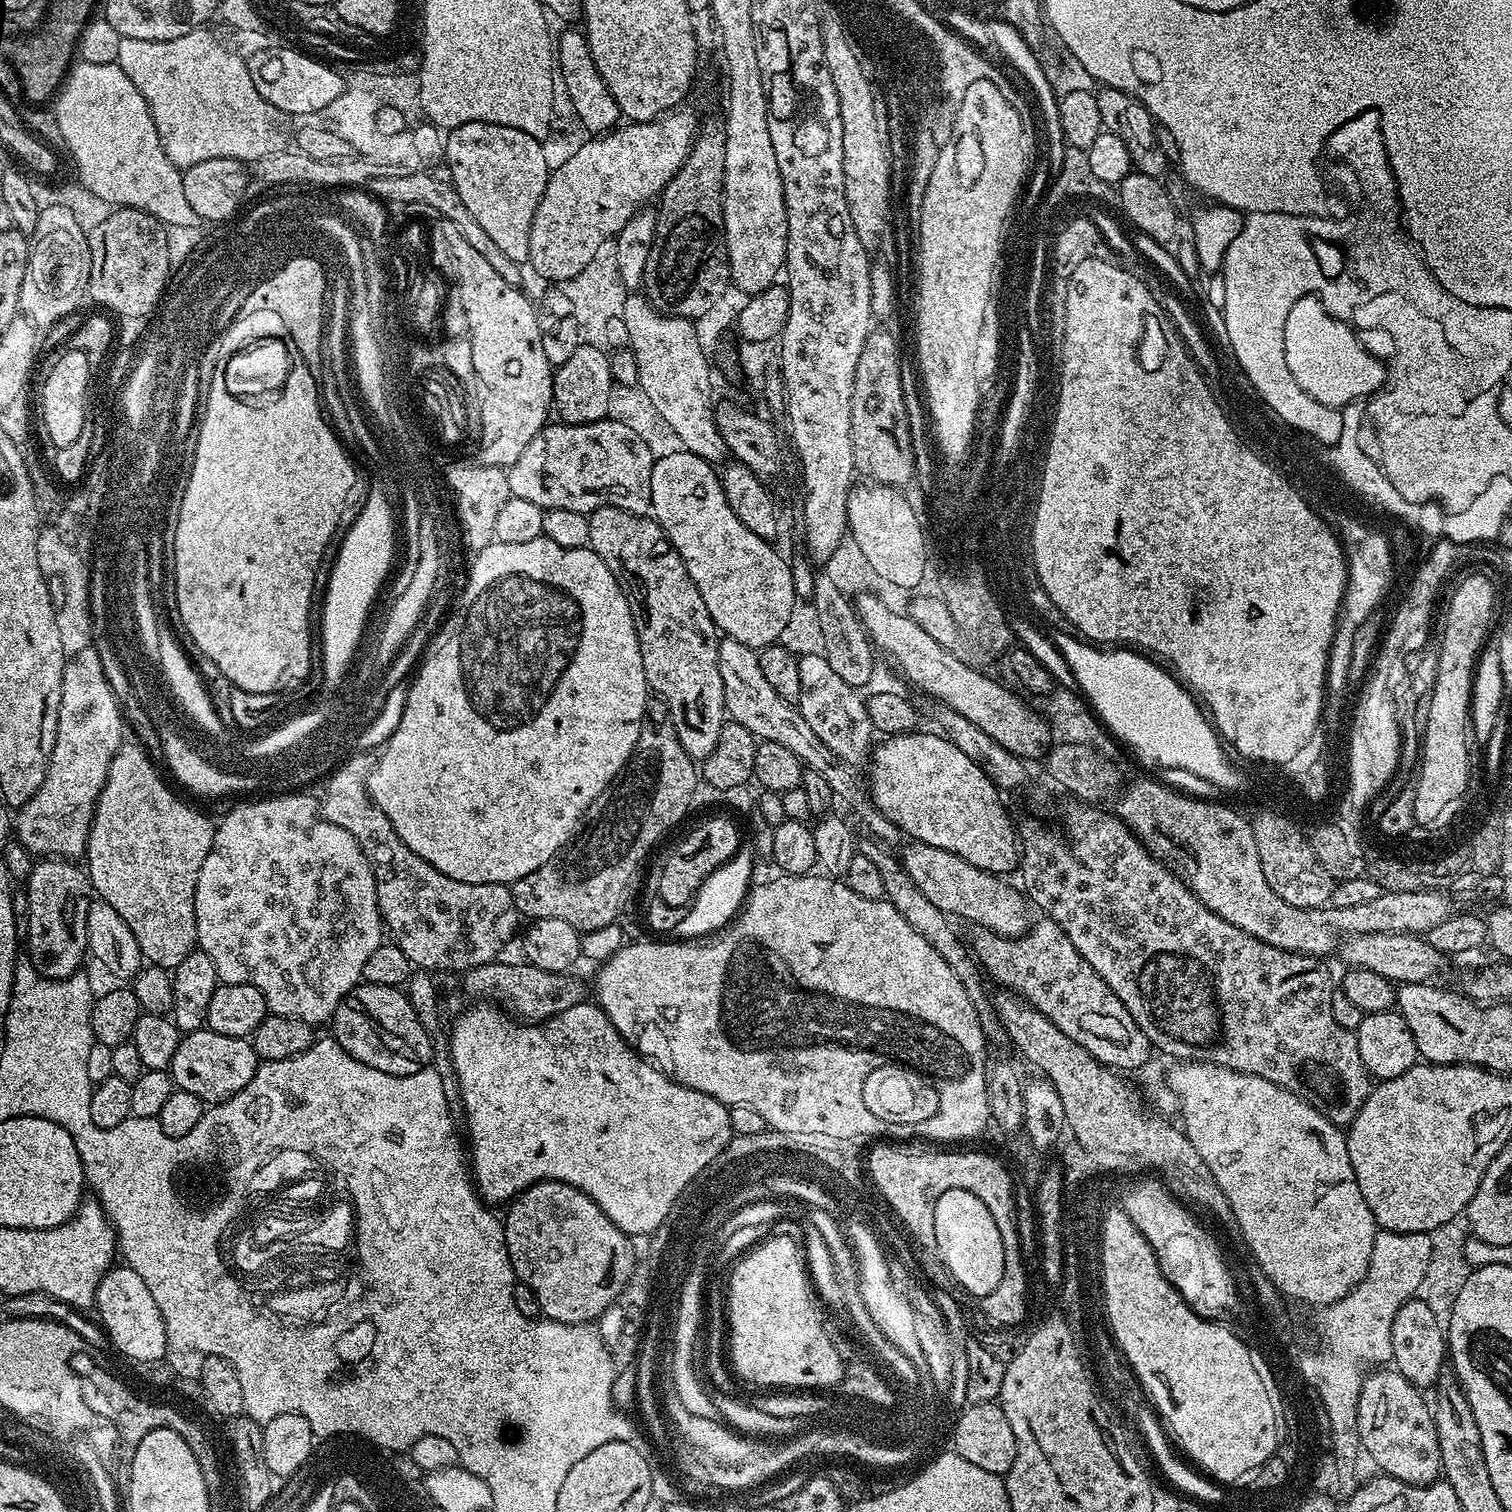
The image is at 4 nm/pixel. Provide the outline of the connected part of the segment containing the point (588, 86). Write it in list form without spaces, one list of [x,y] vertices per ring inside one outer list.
[[[568,26],[554,44],[554,58],[558,63],[558,80],[563,84],[566,94],[572,103],[572,111],[575,119],[580,119],[580,124],[584,128],[589,128],[592,134],[608,134],[612,129],[621,123],[622,117],[618,102],[614,102],[614,94],[610,94],[610,90],[606,86],[606,82],[602,82],[602,74],[598,74],[598,66],[594,66],[594,58],[590,54],[590,46],[588,45],[587,35],[579,27]]]

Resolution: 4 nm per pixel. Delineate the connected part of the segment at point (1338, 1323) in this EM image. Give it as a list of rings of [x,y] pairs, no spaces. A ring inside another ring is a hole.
[[[1377,1231],[1366,1278],[1362,1278],[1348,1296],[1329,1304],[1331,1311],[1325,1317],[1328,1348],[1344,1356],[1344,1366],[1360,1366],[1367,1373],[1391,1361],[1390,1326],[1394,1324],[1394,1314],[1398,1314],[1400,1307],[1417,1295],[1419,1282],[1430,1260],[1429,1233]]]

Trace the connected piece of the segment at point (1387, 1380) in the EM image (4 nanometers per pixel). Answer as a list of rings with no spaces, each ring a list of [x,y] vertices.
[[[1372,1370],[1365,1375],[1364,1385],[1360,1388],[1357,1408],[1356,1436],[1368,1456],[1377,1464],[1385,1476],[1393,1476],[1407,1484],[1432,1484],[1441,1479],[1440,1451],[1438,1434],[1432,1421],[1432,1408],[1423,1400],[1421,1389],[1411,1384],[1404,1375],[1395,1370]]]

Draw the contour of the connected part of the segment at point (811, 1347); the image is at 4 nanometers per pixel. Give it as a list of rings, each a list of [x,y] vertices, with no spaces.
[[[765,1242],[745,1251],[735,1266],[732,1281],[726,1284],[730,1364],[735,1375],[748,1376],[752,1384],[781,1384],[784,1390],[814,1388],[819,1382],[834,1379],[840,1364],[834,1363],[833,1337],[816,1313],[817,1301],[806,1279],[801,1249],[787,1242]]]

